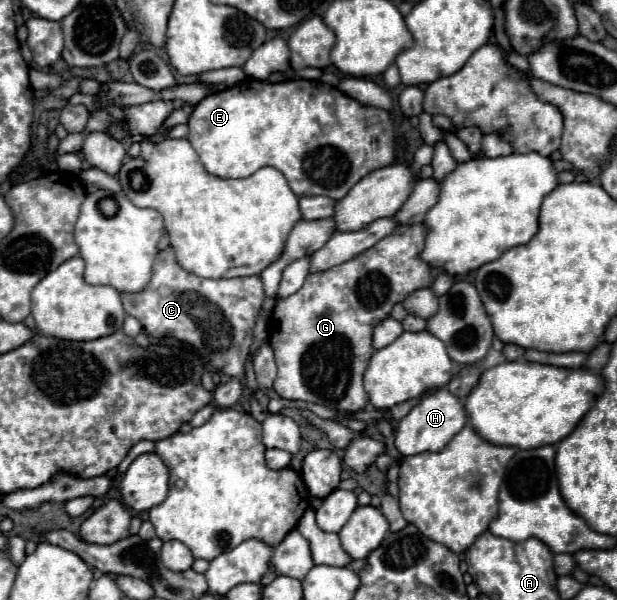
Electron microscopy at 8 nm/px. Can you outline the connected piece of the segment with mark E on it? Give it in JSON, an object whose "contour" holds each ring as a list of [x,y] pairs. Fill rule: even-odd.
{"contour":[[[246,78],[196,104],[188,128],[188,140],[208,174],[218,178],[246,178],[264,166],[272,166],[286,176],[296,196],[328,196],[340,200],[366,174],[394,164],[394,126],[390,114],[376,106],[364,106],[324,82],[260,82]]]}

